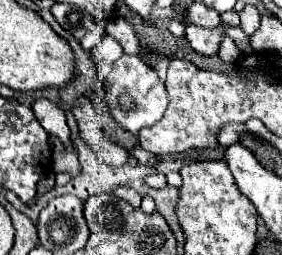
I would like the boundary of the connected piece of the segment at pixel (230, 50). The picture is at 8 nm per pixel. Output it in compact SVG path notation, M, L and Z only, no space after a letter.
M223 38L221 46L219 46L217 56L219 56L219 58L225 62L225 64L235 66L235 64L239 62L239 58L241 58L241 52L237 50L237 46L233 44L233 40L231 40L231 38Z

